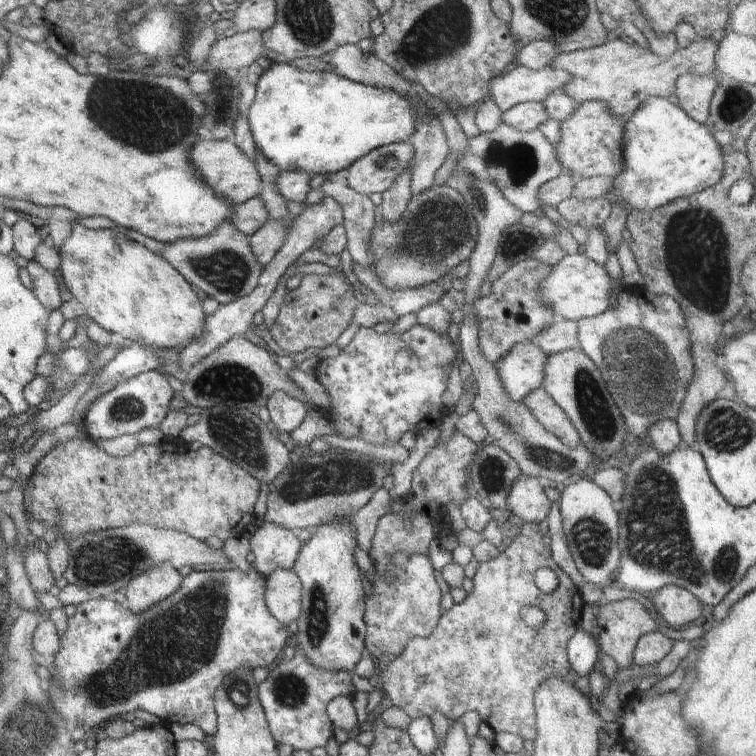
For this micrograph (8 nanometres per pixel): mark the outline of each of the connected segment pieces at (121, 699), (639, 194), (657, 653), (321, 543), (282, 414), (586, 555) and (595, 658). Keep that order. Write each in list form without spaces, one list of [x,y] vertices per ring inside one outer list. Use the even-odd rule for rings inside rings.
[[[231,565],[225,570],[220,568],[217,571],[191,571],[188,576],[183,578],[180,588],[172,596],[161,600],[158,606],[142,612],[140,616],[132,616],[124,605],[104,597],[89,598],[82,604],[76,605],[76,613],[67,620],[68,628],[61,638],[61,649],[55,658],[52,659],[58,666],[52,672],[55,675],[54,681],[46,683],[53,705],[71,726],[84,725],[90,733],[114,719],[115,716],[122,716],[122,714],[128,714],[128,712],[135,710],[144,710],[144,712],[150,712],[150,714],[158,716],[167,725],[172,722],[195,724],[205,732],[208,739],[212,738],[217,733],[217,712],[214,695],[224,677],[227,677],[240,667],[248,667],[252,671],[258,666],[268,669],[268,666],[274,662],[276,656],[286,646],[286,638],[288,638],[290,632],[287,626],[276,620],[268,610],[265,601],[266,583],[265,576],[258,572],[254,566],[250,565],[247,571],[241,571]]]
[[[650,97],[644,101],[634,114],[625,120],[624,130],[624,171],[613,181],[613,187],[606,198],[612,203],[619,199],[632,211],[652,211],[674,202],[677,198],[686,198],[715,185],[723,173],[724,159],[721,147],[712,136],[708,124],[696,122],[678,105],[662,97]]]
[[[659,631],[646,633],[637,640],[632,653],[632,666],[652,666],[658,664],[668,653],[671,652],[674,640],[661,634]]]
[[[351,515],[316,530],[310,541],[298,553],[292,570],[301,580],[301,613],[297,620],[296,640],[309,661],[320,669],[354,672],[365,647],[364,586],[360,569],[354,559],[354,529],[349,524]]]
[[[274,391],[267,400],[267,407],[276,433],[291,433],[302,424],[307,413],[307,406],[299,398],[284,391]]]
[[[580,479],[566,483],[558,503],[569,551],[580,574],[592,584],[613,581],[621,553],[618,548],[619,518],[614,500],[593,480]]]
[[[579,628],[567,644],[567,659],[570,663],[572,673],[579,677],[591,674],[599,669],[600,656],[599,646],[596,644],[592,634]]]

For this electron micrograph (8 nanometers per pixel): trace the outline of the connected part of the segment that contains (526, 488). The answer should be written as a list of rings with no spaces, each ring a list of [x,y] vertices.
[[[518,477],[510,487],[507,509],[520,522],[543,524],[551,507],[544,487],[536,477]]]

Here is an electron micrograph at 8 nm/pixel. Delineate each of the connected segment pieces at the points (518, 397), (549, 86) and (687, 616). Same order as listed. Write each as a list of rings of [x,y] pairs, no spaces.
[[[522,341],[508,351],[496,364],[497,373],[512,400],[522,403],[535,388],[541,386],[547,359],[539,346],[532,341]]]
[[[515,65],[489,82],[489,96],[501,113],[514,105],[534,101],[541,103],[553,90],[561,89],[571,81],[569,72],[544,66],[532,70]]]
[[[664,585],[655,592],[653,602],[647,604],[674,629],[694,622],[701,615],[702,609],[699,600],[678,585]]]

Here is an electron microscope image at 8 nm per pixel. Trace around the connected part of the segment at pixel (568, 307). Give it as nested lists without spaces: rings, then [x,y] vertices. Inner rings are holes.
[[[585,254],[564,255],[562,260],[551,267],[551,273],[541,282],[539,296],[552,309],[555,317],[579,321],[584,317],[598,316],[608,307],[607,292],[610,278],[604,265],[599,265]]]

